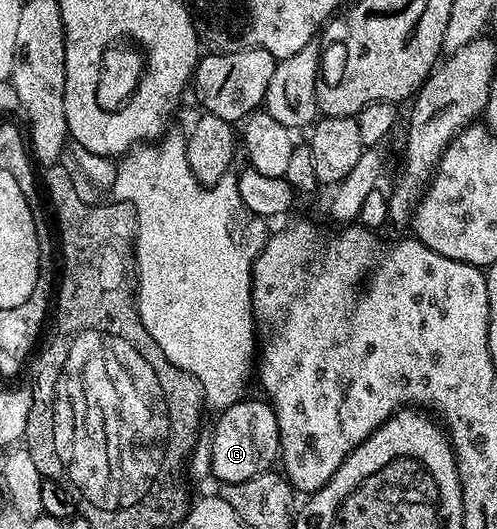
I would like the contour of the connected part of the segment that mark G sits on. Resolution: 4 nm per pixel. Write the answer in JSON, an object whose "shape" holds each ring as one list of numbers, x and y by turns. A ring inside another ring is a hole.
{"shape":[[241,397,237,403,231,403,229,407,224,408,223,411,219,412,219,414,215,416,216,424,212,427,212,439,210,438,210,446,212,449,212,469,210,475,211,478,216,478,217,482,237,484,240,481,249,480,250,477,258,477,258,473,266,473,267,471,273,470,274,464,277,462,280,454,280,434,278,433,278,421,276,420,276,414,274,413,271,403,265,401,263,398,260,398,261,400,248,398,249,397]]}

